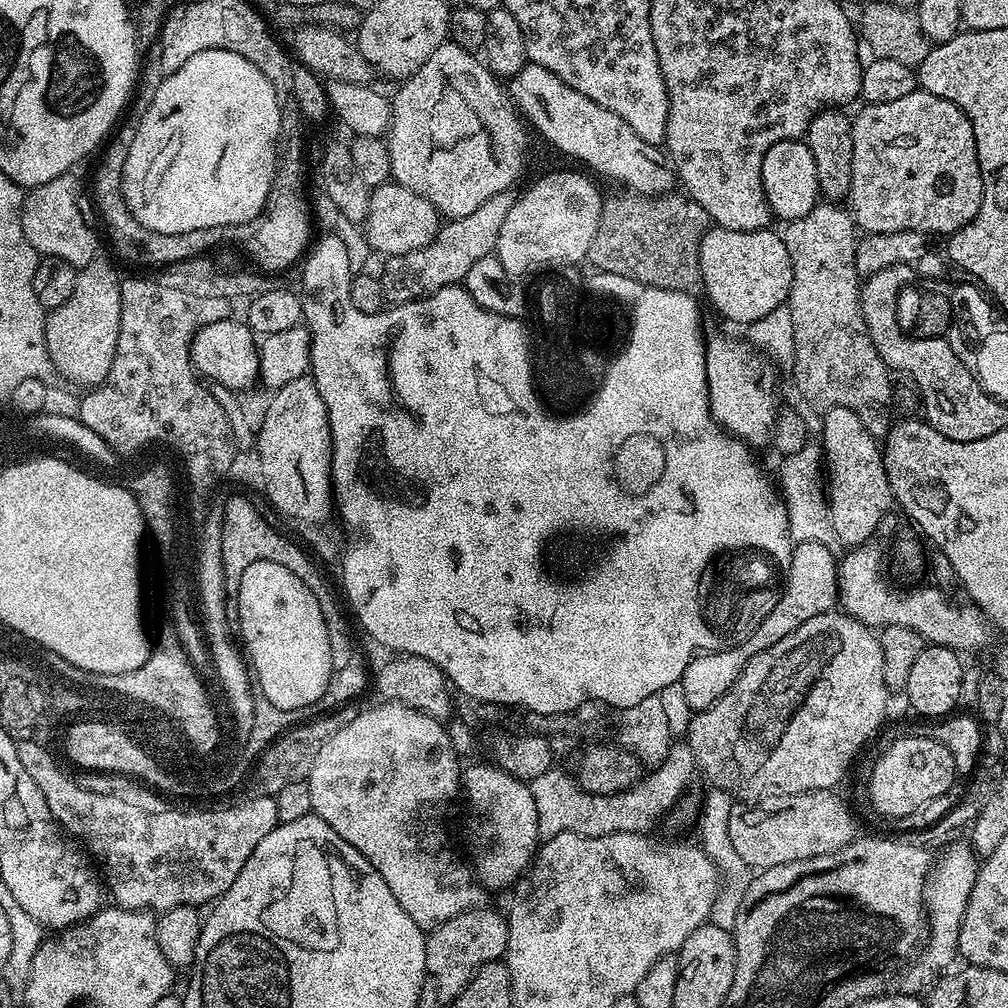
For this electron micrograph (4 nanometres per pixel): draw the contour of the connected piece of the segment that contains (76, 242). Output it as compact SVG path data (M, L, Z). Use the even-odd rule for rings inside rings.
M75 171L67 172L51 182L31 189L25 195L24 205L20 211L20 221L22 222L22 234L26 234L26 242L34 246L36 253L41 257L62 258L79 270L85 268L91 260L97 259L98 252L96 252L96 232L88 225L88 220L84 217L83 210L80 209L80 180L76 175Z

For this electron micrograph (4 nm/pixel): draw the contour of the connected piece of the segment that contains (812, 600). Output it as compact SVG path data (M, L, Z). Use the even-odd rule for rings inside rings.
M797 543L792 549L792 557L788 563L788 581L774 610L770 610L770 614L766 614L766 618L762 618L758 627L738 646L727 648L724 651L699 653L687 664L680 685L688 708L697 712L710 707L733 685L750 658L754 658L774 642L782 642L782 638L786 638L786 634L794 634L794 630L798 630L798 626L802 626L802 622L810 622L810 618L814 618L818 614L833 611L838 604L837 567L837 557L822 543Z

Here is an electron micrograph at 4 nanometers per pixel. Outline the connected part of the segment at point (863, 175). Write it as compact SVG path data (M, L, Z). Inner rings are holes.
M917 90L894 102L864 104L852 121L854 166L850 211L861 233L890 234L892 231L920 231L951 234L966 226L978 214L984 197L984 183L978 166L974 130L966 114L946 98Z

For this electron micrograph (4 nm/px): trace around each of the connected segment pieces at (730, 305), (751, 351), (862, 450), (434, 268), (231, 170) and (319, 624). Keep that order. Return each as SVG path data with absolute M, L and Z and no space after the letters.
M715 226L709 227L700 240L698 262L700 263L700 282L703 295L708 295L710 303L716 307L720 316L733 320L736 324L747 326L758 322L760 318L786 304L792 285L792 267L786 242L779 231L772 232L771 227L759 228L757 232L746 230L726 230Z
M712 335L707 337L704 353L708 405L716 423L749 446L767 445L776 427L778 403L776 376L771 366L764 361L765 353L747 339Z
M831 405L825 412L827 413L822 420L820 430L822 436L820 445L826 471L826 489L833 529L841 547L860 547L873 537L871 535L886 512L895 505L895 496L885 470L883 449L877 437L869 434L865 424L849 407Z
M511 191L494 194L494 198L490 198L490 202L482 202L474 214L466 214L466 218L461 220L448 220L426 246L401 256L387 257L383 261L384 272L379 273L385 301L389 305L405 304L459 285L479 260L495 253L498 230L502 230L506 214L510 214L510 206L514 206L515 201L516 196Z
M202 50L202 54L194 54L194 58L182 62L182 66L173 68L165 75L162 86L158 86L150 107L146 109L146 115L142 117L142 122L138 122L138 134L134 134L134 143L130 145L130 155L126 158L126 166L122 170L122 194L126 198L126 206L146 230L154 230L158 234L186 234L208 228L227 230L237 224L248 224L263 210L268 201L276 177L278 145L281 140L282 100L278 95L277 85L272 84L270 78L266 78L266 74L262 74L262 70L254 66L254 62L242 58L242 54L234 50Z
M250 562L242 570L237 600L238 636L258 691L266 694L280 712L298 710L298 706L311 709L328 689L334 671L330 638L318 598L286 566L278 566L278 562Z

